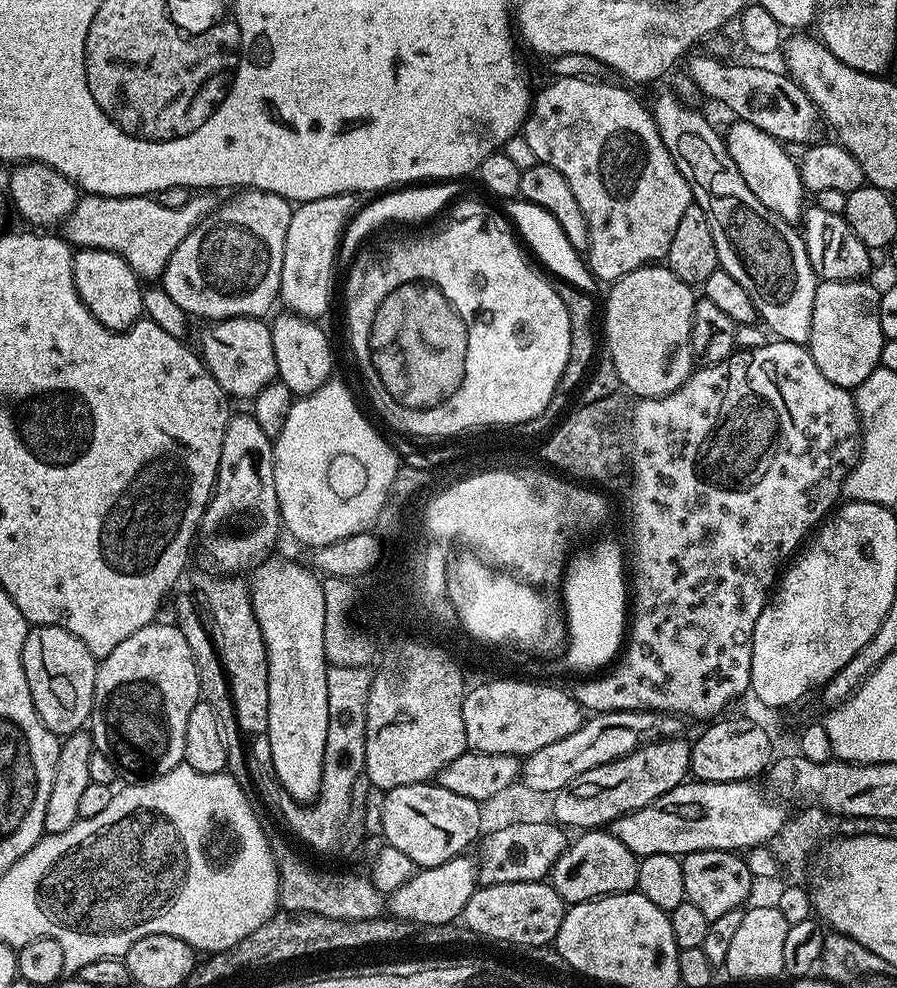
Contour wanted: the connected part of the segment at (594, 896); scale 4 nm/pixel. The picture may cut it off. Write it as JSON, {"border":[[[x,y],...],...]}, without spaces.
{"border":[[[584,830],[571,841],[564,853],[554,862],[550,873],[552,889],[564,899],[565,905],[581,904],[587,900],[598,900],[602,896],[613,896],[623,892],[637,891],[638,866],[640,860],[611,830]]]}

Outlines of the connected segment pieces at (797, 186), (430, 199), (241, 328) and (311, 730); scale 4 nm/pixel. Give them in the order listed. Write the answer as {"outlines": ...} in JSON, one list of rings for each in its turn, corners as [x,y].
{"outlines":[[[[736,120],[726,131],[726,143],[730,158],[734,158],[734,166],[738,166],[738,174],[750,186],[750,191],[766,210],[778,214],[787,224],[799,225],[806,207],[806,189],[800,177],[800,165],[787,147],[775,140],[766,130],[758,130],[758,126],[750,126],[750,122]]],[[[461,181],[426,182],[411,184],[406,187],[393,189],[376,197],[366,206],[361,205],[350,219],[341,236],[340,249],[337,259],[341,267],[349,267],[354,263],[366,241],[374,232],[388,224],[418,224],[434,217],[442,211],[454,198],[462,192]]],[[[239,316],[203,325],[198,355],[220,389],[229,397],[251,401],[267,384],[277,379],[272,330],[264,323],[263,319],[254,316]]],[[[265,559],[257,563],[251,569],[250,599],[252,601],[254,616],[262,630],[262,635],[268,636],[266,658],[270,658],[269,666],[269,718],[266,731],[268,738],[268,756],[272,759],[272,768],[276,771],[279,787],[284,788],[293,800],[311,802],[320,796],[320,786],[324,782],[324,751],[326,750],[326,731],[324,716],[324,664],[320,664],[320,658],[324,654],[324,627],[326,626],[326,598],[322,598],[322,580],[315,576],[308,568],[295,564],[292,560]]]]}

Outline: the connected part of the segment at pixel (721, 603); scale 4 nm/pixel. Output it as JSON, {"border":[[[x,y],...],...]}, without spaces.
{"border":[[[773,339],[760,344],[756,348],[740,348],[733,350],[726,359],[717,364],[708,364],[704,368],[697,367],[681,388],[675,388],[669,396],[650,396],[635,401],[630,412],[630,468],[632,464],[632,546],[630,544],[630,623],[627,625],[627,637],[623,649],[614,663],[603,674],[595,678],[584,678],[581,684],[574,688],[574,695],[581,709],[589,713],[617,712],[618,710],[634,710],[635,712],[671,712],[673,716],[692,720],[712,722],[721,715],[720,712],[731,700],[739,698],[752,687],[750,682],[750,662],[752,661],[752,643],[754,642],[754,622],[758,622],[758,614],[762,614],[770,593],[785,567],[786,561],[809,539],[810,533],[837,507],[844,490],[846,474],[856,464],[860,457],[860,416],[856,412],[856,398],[849,389],[834,386],[818,366],[814,366],[814,358],[803,344],[795,344],[789,340]]]}

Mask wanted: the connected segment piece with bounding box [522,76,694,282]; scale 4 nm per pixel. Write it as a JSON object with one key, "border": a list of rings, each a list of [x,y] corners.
{"border":[[[564,76],[535,93],[522,129],[536,161],[554,166],[554,170],[566,178],[578,206],[582,206],[588,227],[586,261],[592,275],[600,282],[615,282],[634,270],[663,261],[678,221],[694,203],[690,186],[678,166],[674,166],[674,158],[670,158],[662,142],[651,111],[624,88],[583,80],[580,76]]]}

